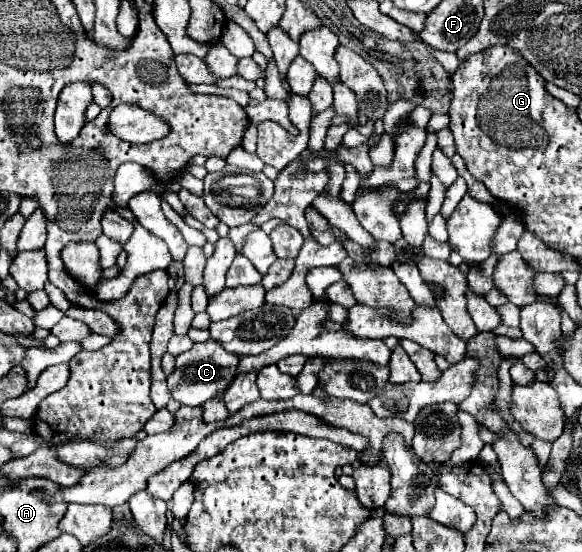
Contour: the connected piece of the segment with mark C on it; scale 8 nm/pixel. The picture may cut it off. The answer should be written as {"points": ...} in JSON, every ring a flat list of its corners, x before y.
{"points":[[208,340,208,342,202,342,202,344,194,344,190,350,186,350,184,354,176,356,176,364,174,364,176,370,166,378,170,394,180,404,202,406,204,402,208,402,210,398,218,396,228,386,228,382,232,380,232,376,236,372,236,364,238,364,238,356,226,352,214,340]]}

